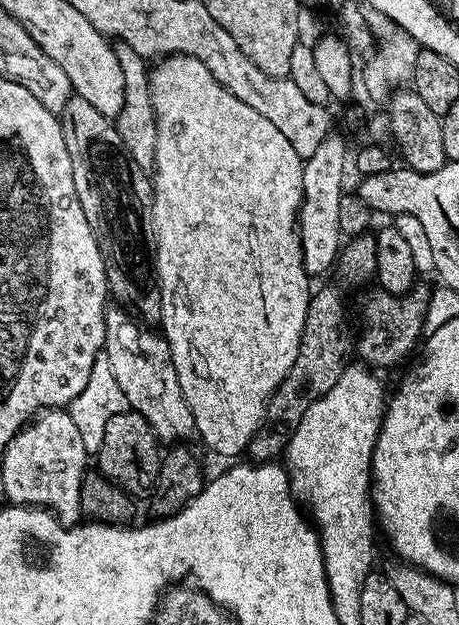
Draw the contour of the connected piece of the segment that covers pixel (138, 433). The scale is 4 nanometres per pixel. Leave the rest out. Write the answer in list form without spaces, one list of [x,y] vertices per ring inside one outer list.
[[[133,411],[113,415],[104,429],[104,439],[97,451],[97,472],[119,485],[125,493],[135,499],[149,498],[160,471],[162,453],[158,436],[152,431],[148,419]]]

